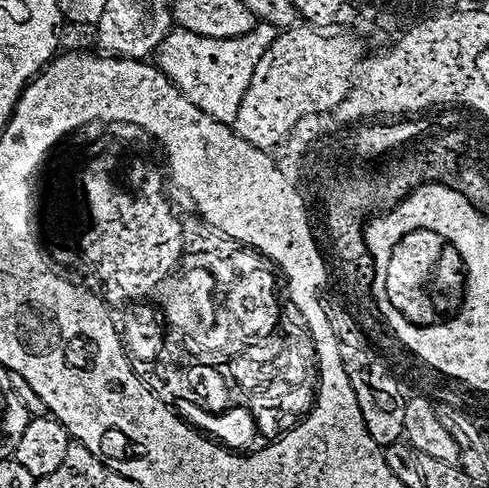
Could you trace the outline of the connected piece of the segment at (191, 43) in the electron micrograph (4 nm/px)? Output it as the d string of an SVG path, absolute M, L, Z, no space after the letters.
M260 23L252 30L246 32L246 34L230 37L229 39L200 36L198 33L173 29L161 44L156 47L154 63L155 66L160 68L160 72L162 72L187 99L194 101L194 105L198 105L198 109L202 109L202 113L214 117L214 121L232 125L236 122L238 109L242 105L242 99L250 85L251 78L254 77L254 69L258 65L260 58L268 52L268 47L272 44L277 34L277 28L271 27L269 23Z

